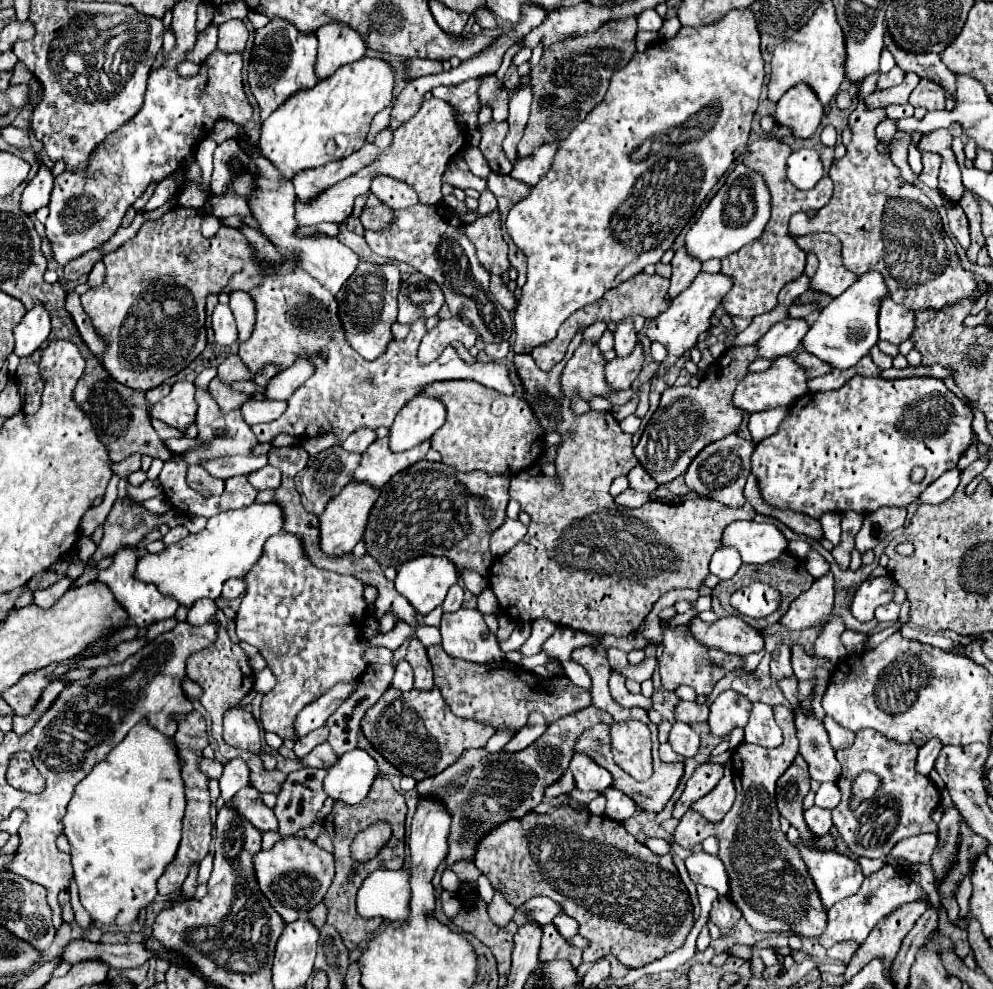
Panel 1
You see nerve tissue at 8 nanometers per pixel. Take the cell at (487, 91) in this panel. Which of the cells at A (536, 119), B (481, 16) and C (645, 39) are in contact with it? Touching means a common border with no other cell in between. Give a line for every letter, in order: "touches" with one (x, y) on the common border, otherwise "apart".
A: apart
B: apart
C: apart

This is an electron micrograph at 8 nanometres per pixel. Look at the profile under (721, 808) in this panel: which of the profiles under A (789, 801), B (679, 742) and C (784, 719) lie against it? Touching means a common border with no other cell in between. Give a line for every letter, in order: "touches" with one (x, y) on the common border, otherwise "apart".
A: apart
B: apart
C: touches (731, 806)

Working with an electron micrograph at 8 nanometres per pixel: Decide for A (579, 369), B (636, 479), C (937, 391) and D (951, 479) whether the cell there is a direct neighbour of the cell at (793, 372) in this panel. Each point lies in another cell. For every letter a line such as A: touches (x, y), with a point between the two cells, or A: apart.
A: apart
B: apart
C: touches (797, 397)
D: apart

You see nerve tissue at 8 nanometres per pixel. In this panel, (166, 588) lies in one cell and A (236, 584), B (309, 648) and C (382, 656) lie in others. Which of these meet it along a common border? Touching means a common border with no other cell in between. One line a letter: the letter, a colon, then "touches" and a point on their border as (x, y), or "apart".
A: touches (226, 580)
B: touches (261, 552)
C: apart

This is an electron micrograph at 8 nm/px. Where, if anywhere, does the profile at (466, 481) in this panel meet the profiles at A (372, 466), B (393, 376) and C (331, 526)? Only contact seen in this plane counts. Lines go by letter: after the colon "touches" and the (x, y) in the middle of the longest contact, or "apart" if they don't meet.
A: touches (400, 471)
B: apart
C: touches (368, 514)

